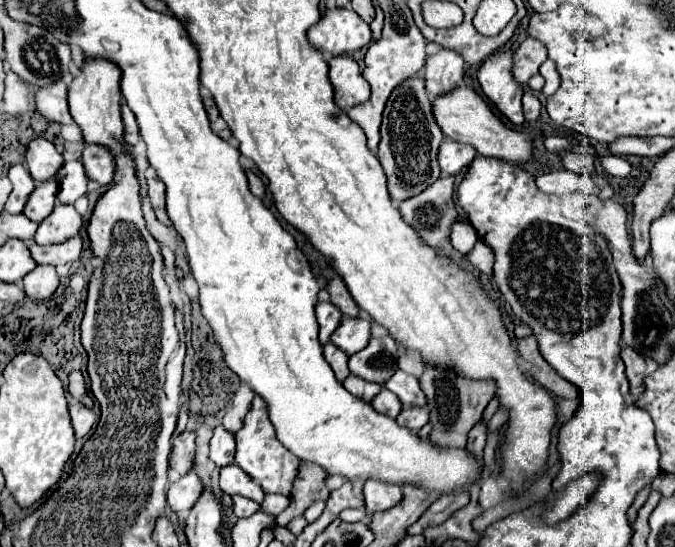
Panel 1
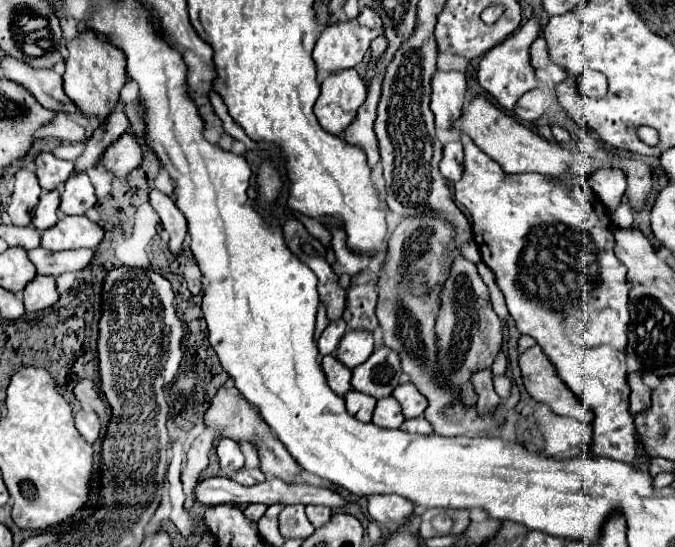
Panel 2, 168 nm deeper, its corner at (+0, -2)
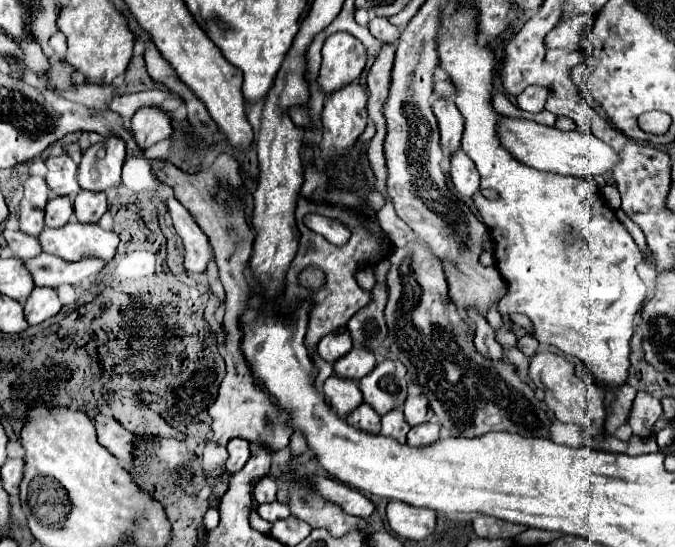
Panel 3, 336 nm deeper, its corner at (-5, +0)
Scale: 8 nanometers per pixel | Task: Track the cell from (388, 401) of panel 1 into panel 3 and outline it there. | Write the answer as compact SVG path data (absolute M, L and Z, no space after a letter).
M394 409L392 413L386 413L382 417L382 435L404 443L408 431L410 431L410 425L404 421L404 415L400 409Z

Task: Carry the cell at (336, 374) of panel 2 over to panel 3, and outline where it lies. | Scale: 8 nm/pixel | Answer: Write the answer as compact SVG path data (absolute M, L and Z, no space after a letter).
M330 375L324 381L322 393L324 393L324 401L342 419L346 419L362 403L362 393L358 385L354 381L342 381L334 375Z

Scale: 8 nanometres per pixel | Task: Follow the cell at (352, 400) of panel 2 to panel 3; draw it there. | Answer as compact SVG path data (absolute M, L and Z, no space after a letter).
M362 403L360 409L356 409L356 413L350 413L346 421L364 433L380 433L380 415L376 415L376 411L366 403Z

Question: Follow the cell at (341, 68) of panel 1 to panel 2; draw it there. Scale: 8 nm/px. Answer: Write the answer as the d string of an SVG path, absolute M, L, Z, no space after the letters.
M355 69L331 73L321 83L321 95L315 103L315 115L321 127L333 135L339 135L355 119L355 113L365 97L365 81Z

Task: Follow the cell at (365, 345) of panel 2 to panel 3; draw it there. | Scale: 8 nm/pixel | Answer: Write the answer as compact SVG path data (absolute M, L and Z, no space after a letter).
M352 349L348 355L334 363L334 375L342 379L360 381L374 369L374 365L376 365L374 353L368 353L368 349Z

